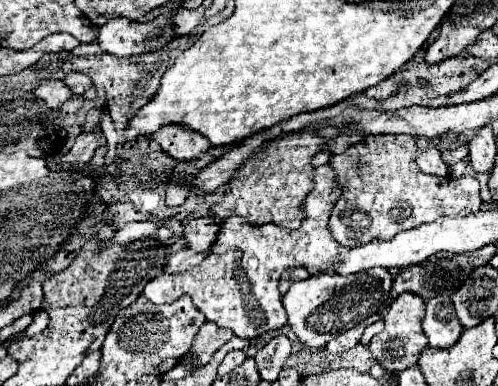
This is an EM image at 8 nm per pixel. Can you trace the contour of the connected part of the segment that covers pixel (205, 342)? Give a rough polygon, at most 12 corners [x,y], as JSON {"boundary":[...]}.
{"boundary":[[204,323],[182,363],[206,365],[232,339],[230,329]]}

